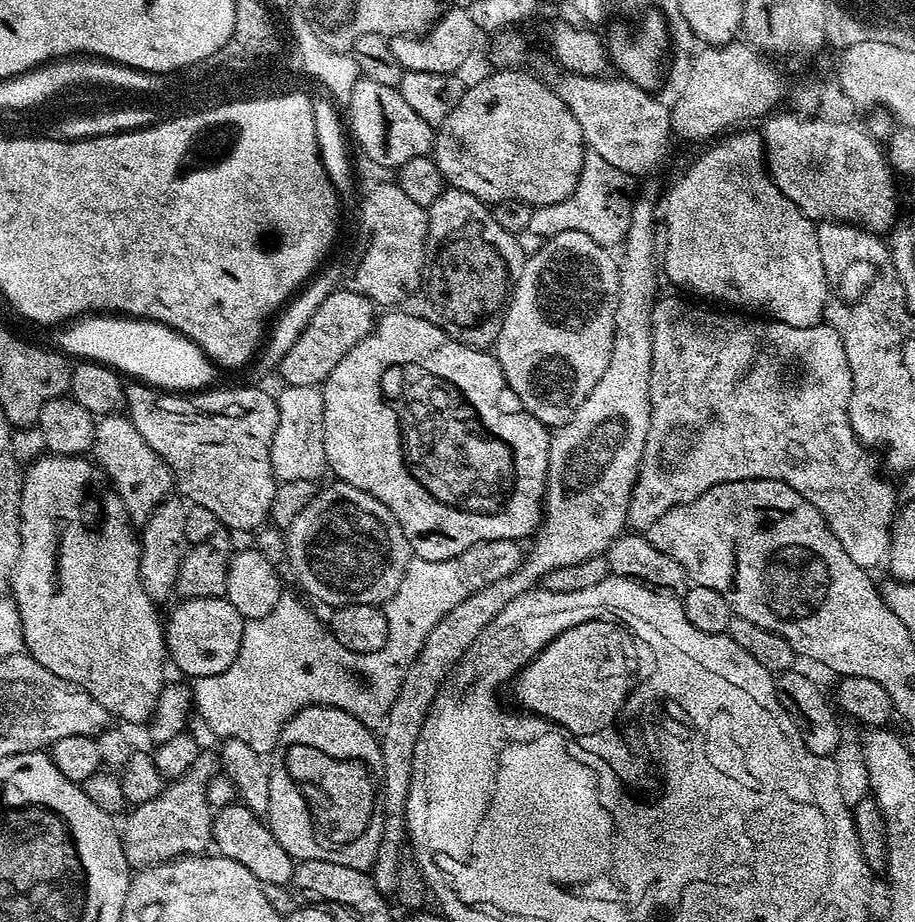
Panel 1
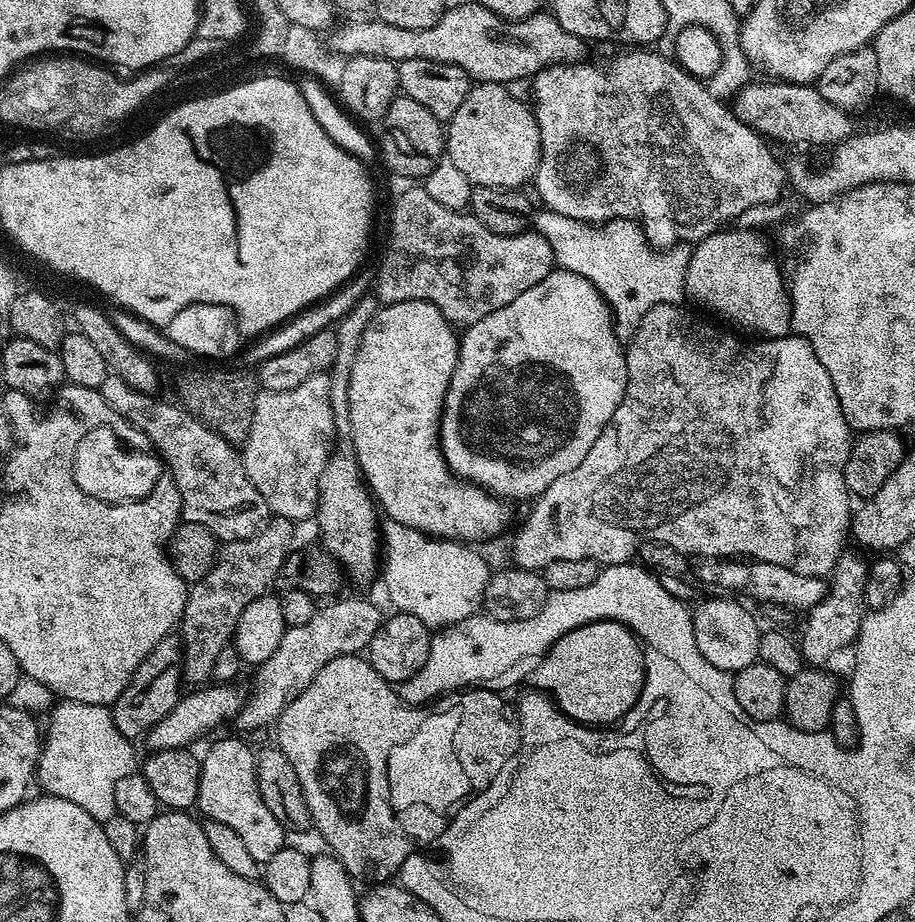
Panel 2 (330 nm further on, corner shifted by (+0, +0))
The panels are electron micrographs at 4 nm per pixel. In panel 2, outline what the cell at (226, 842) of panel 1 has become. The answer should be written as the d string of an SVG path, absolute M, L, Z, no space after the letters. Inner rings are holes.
M220 740L209 746L208 753L203 753L196 802L199 811L204 811L203 815L207 819L222 822L230 826L230 830L235 830L261 866L286 845L285 828L278 822L278 818L274 818L274 814L270 814L258 790L256 752L248 749L240 740Z

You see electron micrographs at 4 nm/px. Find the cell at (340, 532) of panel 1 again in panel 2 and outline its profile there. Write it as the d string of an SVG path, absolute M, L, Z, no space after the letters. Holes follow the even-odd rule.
M369 294L363 296L359 302L334 325L334 331L338 338L338 354L334 354L334 362L327 374L330 378L330 410L334 410L334 426L336 427L337 439L334 444L335 451L328 457L326 466L320 475L320 500L316 504L316 514L314 523L320 527L320 536L322 547L329 552L340 567L347 579L356 584L368 584L372 579L378 576L378 561L382 556L382 524L376 521L376 511L378 514L378 505L368 491L368 485L365 484L363 476L360 475L360 464L356 460L356 451L352 448L350 430L350 370L354 370L354 358L358 358L358 346L362 334L366 334L366 326L376 317L378 301L375 295Z

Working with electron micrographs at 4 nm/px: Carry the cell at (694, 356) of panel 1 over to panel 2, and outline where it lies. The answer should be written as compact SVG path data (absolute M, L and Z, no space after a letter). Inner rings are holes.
M659 304L646 310L638 330L626 344L624 357L628 381L622 402L618 410L614 410L614 418L610 418L602 434L598 434L598 442L590 446L590 454L586 454L574 470L550 482L529 507L533 508L512 540L511 563L515 567L542 570L550 562L562 558L586 558L601 566L627 564L643 540L653 540L666 542L689 558L751 558L774 566L786 566L786 570L794 570L794 574L827 577L831 573L840 553L845 551L844 539L849 539L854 515L854 500L844 481L844 467L846 458L850 458L854 433L842 414L826 366L818 362L818 354L814 354L801 336L789 334L776 340L760 338L752 342L756 344L747 344L735 336L735 331L723 332L696 316L687 316L682 309L680 304Z

